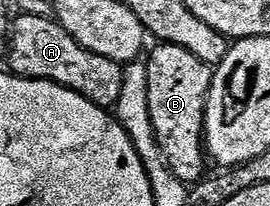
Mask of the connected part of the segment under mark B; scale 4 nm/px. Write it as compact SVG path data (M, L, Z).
M166 45L157 47L151 58L146 59L149 116L163 161L173 176L182 182L195 184L203 174L207 97L211 91L213 70L185 46Z

